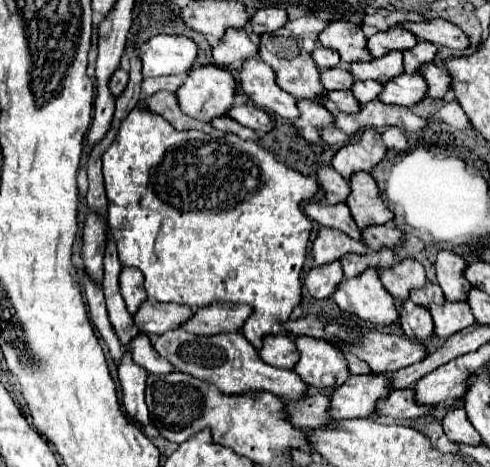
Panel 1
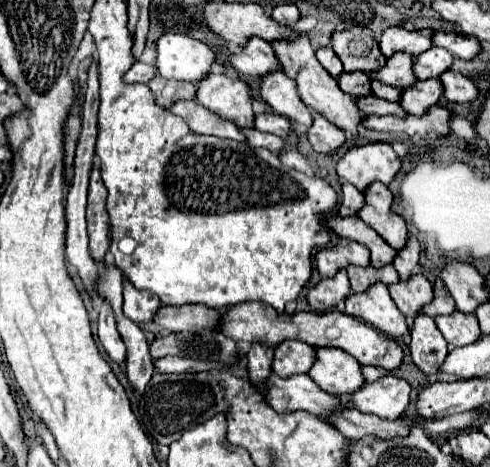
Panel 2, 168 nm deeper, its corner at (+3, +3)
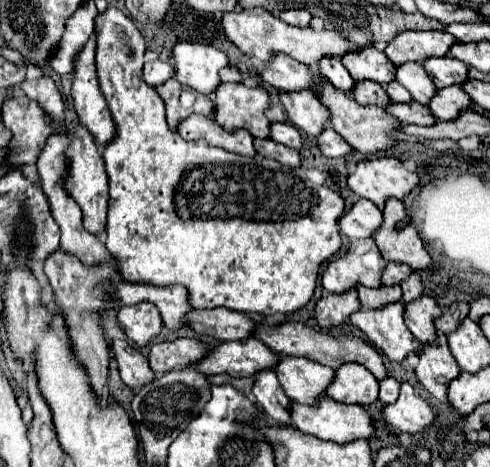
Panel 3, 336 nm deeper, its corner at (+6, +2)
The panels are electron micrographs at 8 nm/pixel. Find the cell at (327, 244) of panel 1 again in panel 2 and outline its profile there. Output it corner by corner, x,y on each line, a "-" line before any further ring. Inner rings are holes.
337,241
333,247
319,249
315,255
315,265
323,277
335,275
339,269
345,269
347,265
369,265
369,251
367,247
355,243
355,241

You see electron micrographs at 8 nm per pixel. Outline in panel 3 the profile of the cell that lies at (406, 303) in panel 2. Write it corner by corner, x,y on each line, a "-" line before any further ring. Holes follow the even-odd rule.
422,296
410,304
406,304
406,326
414,334
414,338
422,344
432,344
436,340
434,320
442,314
438,304
430,296

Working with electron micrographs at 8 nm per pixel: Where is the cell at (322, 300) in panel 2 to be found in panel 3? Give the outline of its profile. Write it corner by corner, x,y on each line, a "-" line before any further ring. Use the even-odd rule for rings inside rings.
346,292
344,296
324,294
316,304
316,320
322,328
336,328
342,326
350,314
358,312
362,308
358,300
358,292

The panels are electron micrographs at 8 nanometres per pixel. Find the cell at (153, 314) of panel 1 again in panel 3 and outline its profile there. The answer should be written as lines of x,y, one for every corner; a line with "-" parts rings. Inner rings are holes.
212,308
212,310
192,310
188,314
188,326
198,334
206,334
226,340
246,340
256,330
256,322
248,314
232,312
228,308

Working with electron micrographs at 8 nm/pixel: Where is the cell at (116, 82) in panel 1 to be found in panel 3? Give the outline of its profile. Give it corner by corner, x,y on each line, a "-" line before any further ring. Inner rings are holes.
154,60
154,62
146,62
144,64
144,80
150,86
158,86
164,84
166,80
174,78
174,66
170,62
162,62
162,60

